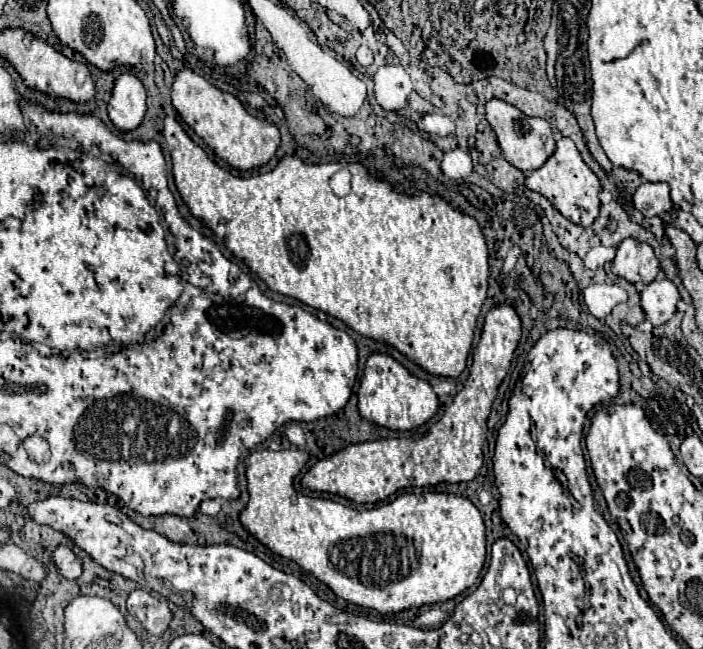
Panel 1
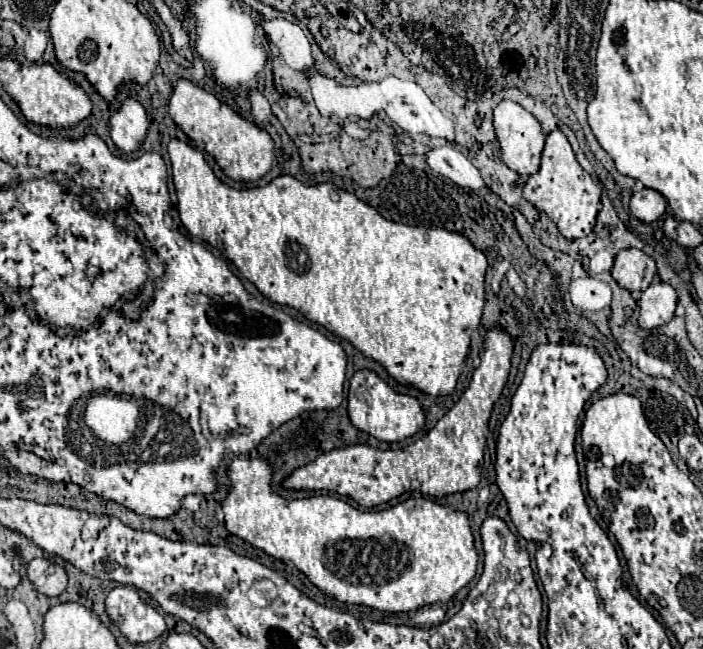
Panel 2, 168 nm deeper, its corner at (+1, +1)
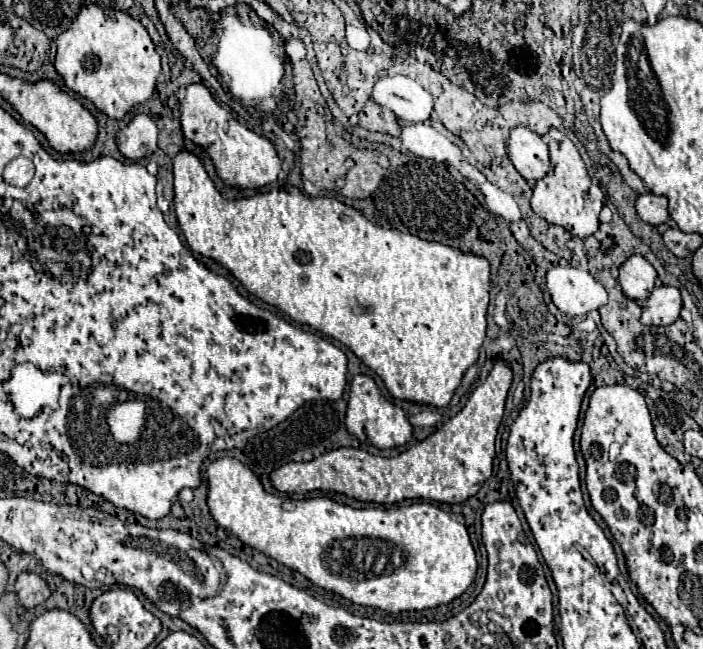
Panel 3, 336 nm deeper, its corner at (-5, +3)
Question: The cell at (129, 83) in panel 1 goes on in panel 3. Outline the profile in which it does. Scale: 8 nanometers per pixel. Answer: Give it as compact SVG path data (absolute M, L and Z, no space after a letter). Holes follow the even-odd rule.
M138 114L130 120L126 128L122 128L116 136L118 150L128 160L148 158L156 150L156 124L150 116Z

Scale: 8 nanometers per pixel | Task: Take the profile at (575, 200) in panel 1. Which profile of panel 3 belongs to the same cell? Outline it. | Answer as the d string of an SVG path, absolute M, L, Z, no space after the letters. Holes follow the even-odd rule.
M550 128L548 136L550 136L548 146L550 146L552 170L542 180L536 182L534 196L532 196L532 210L546 222L558 224L578 238L588 238L600 226L598 214L604 206L604 192L600 190L600 186L592 184L588 170L576 150L576 146L572 144L572 140L556 128Z

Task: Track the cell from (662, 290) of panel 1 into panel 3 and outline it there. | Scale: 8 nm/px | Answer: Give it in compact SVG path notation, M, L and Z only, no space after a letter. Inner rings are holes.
M674 286L654 288L642 308L642 322L648 326L670 326L680 318L682 298Z

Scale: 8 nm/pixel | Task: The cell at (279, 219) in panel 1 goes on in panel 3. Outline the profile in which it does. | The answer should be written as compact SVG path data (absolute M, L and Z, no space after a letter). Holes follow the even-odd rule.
M180 152L174 158L174 210L178 216L178 224L186 236L186 242L192 252L212 258L216 264L226 268L250 294L260 298L266 304L276 306L284 314L288 314L292 320L300 324L308 324L310 328L338 340L346 348L350 348L372 372L376 372L392 398L414 402L414 404L426 404L434 408L448 406L454 390L460 386L464 372L476 364L482 342L486 338L486 308L488 308L488 290L490 290L490 264L482 256L472 256L464 252L456 252L454 248L448 248L444 244L426 242L412 234L402 234L396 230L386 230L380 226L374 226L368 222L358 210L334 200L334 198L304 198L300 190L296 188L274 188L266 194L258 194L252 198L242 200L224 200L222 194L214 188L212 180L208 178L202 162L192 152Z

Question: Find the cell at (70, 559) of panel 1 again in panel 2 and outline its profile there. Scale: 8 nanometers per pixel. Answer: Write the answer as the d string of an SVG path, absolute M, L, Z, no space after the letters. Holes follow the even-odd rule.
M34 558L28 564L28 578L34 582L34 586L46 594L56 598L62 594L68 586L68 572L60 564L48 560L48 558Z

